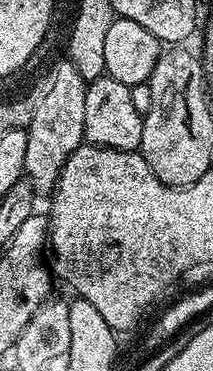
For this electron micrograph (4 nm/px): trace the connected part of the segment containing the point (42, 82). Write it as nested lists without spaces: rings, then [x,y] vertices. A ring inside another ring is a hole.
[[[61,59],[37,81],[33,91],[30,91],[34,110],[30,125],[26,128],[24,171],[37,196],[46,197],[55,191],[65,161],[83,144],[87,84],[88,81],[74,68],[72,62]]]

